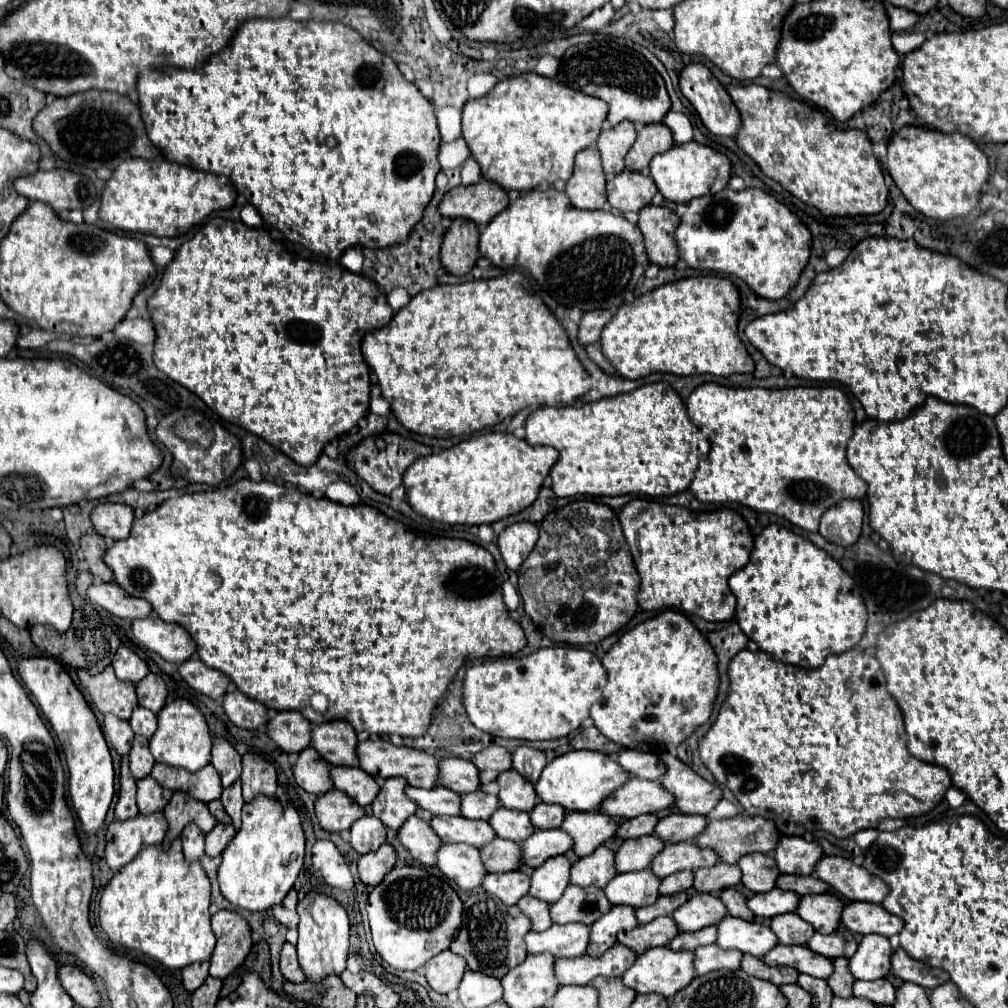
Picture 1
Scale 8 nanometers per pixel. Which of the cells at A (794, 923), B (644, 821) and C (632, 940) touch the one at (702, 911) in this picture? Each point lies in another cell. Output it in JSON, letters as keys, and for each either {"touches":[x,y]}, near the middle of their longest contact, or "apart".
{"A":"apart","B":"apart","C":{"touches":[676,923]}}

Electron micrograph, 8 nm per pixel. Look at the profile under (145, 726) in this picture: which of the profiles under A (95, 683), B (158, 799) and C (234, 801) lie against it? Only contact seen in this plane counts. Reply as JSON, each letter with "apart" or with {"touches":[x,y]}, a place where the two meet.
{"A":{"touches":[131,711]},"B":"apart","C":"apart"}

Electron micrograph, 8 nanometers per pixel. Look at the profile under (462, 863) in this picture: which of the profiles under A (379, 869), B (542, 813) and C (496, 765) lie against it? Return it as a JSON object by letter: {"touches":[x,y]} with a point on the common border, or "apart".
{"A":"apart","B":"apart","C":"apart"}

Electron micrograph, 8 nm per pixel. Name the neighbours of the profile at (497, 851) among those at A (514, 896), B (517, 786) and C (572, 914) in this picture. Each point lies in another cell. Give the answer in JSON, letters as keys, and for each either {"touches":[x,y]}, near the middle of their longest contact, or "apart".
{"A":{"touches":[506,871]},"B":"apart","C":"apart"}

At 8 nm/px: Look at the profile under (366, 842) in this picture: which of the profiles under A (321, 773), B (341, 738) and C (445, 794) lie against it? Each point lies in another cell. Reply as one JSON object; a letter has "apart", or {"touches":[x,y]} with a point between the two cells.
{"A":"apart","B":"apart","C":"apart"}

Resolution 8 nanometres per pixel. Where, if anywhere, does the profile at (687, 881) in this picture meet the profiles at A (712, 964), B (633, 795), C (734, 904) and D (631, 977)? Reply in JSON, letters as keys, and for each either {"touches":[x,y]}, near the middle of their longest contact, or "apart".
{"A":"apart","B":"apart","C":"apart","D":"apart"}

